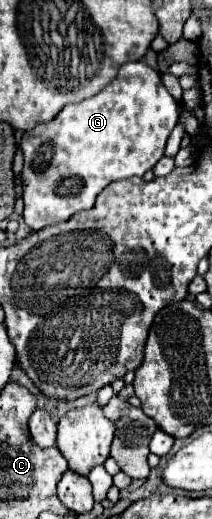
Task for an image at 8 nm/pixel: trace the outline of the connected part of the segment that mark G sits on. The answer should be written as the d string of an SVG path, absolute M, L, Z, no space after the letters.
M142 61L124 63L118 75L104 87L98 95L88 97L80 103L66 105L52 121L38 123L30 129L20 143L24 153L22 179L22 199L24 199L24 221L32 231L48 225L58 225L68 221L74 213L94 207L96 195L112 181L142 177L150 171L162 157L168 135L178 123L178 103L162 87L160 75Z

